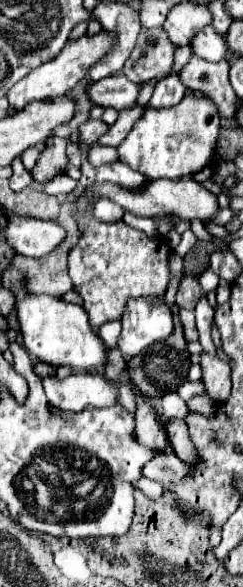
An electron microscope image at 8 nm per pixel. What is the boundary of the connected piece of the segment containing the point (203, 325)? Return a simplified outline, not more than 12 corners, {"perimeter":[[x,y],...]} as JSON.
{"perimeter":[[202,295],[195,308],[203,352],[216,355],[211,337],[214,310]]}

